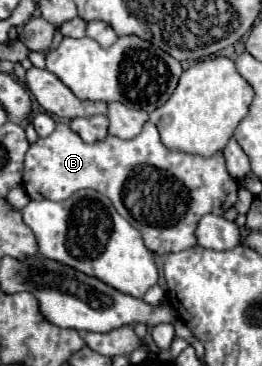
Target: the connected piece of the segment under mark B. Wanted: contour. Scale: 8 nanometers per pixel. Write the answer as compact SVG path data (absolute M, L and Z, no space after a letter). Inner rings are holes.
M149 121L143 125L143 131L133 139L125 141L125 139L107 135L103 141L97 141L97 143L83 143L79 135L75 135L67 127L67 123L57 123L53 135L39 139L35 145L29 147L25 155L23 189L27 191L31 199L51 199L51 201L69 199L79 189L95 189L107 195L113 201L115 209L143 235L149 251L165 255L165 253L179 253L179 251L195 247L197 245L195 229L199 219L207 213L223 215L229 207L233 207L237 201L239 183L231 175L227 175L225 159L221 153L215 153L213 157L203 159L199 155L169 151L161 143L157 127Z

